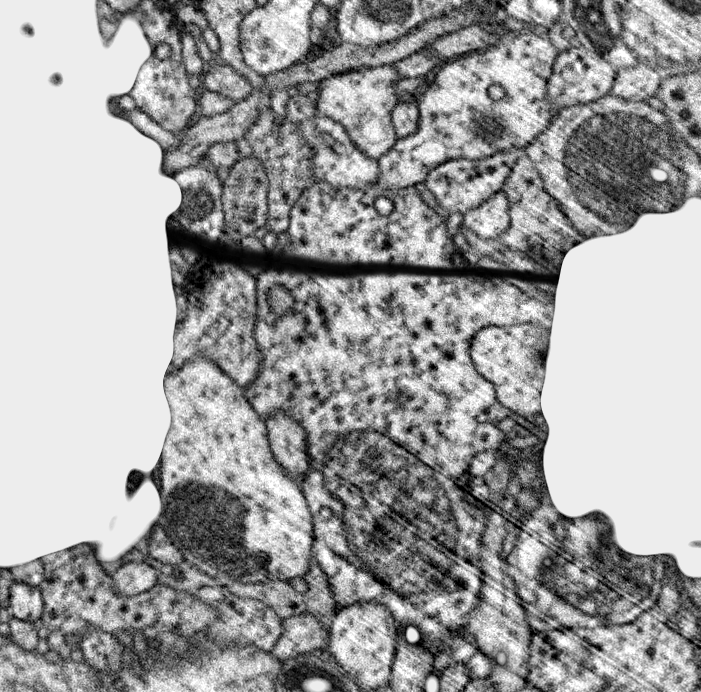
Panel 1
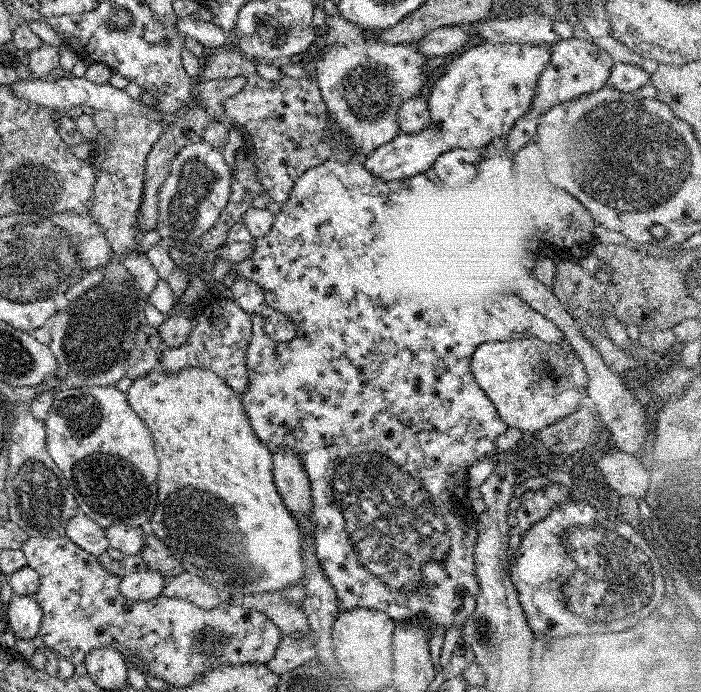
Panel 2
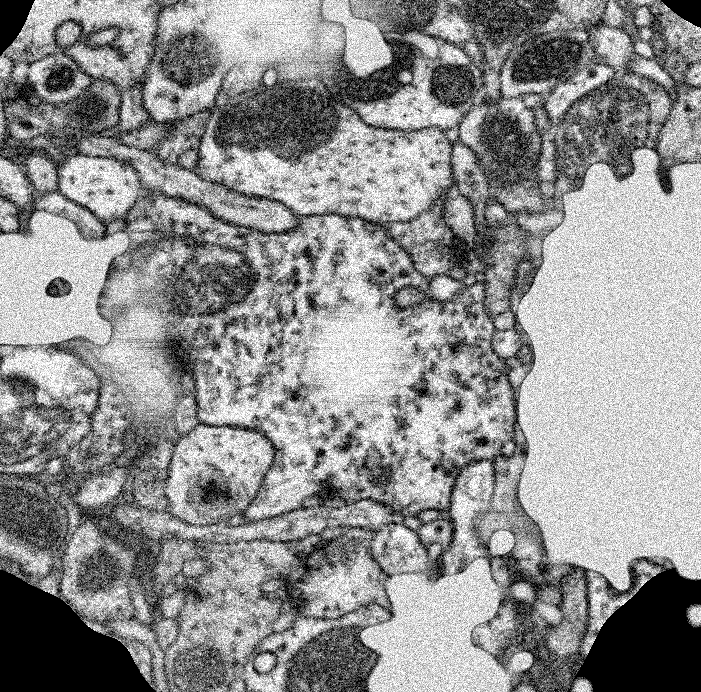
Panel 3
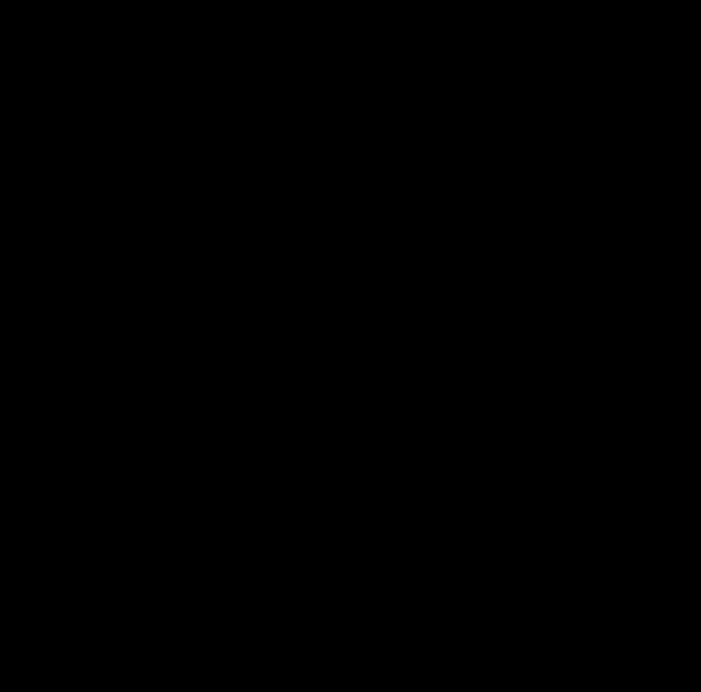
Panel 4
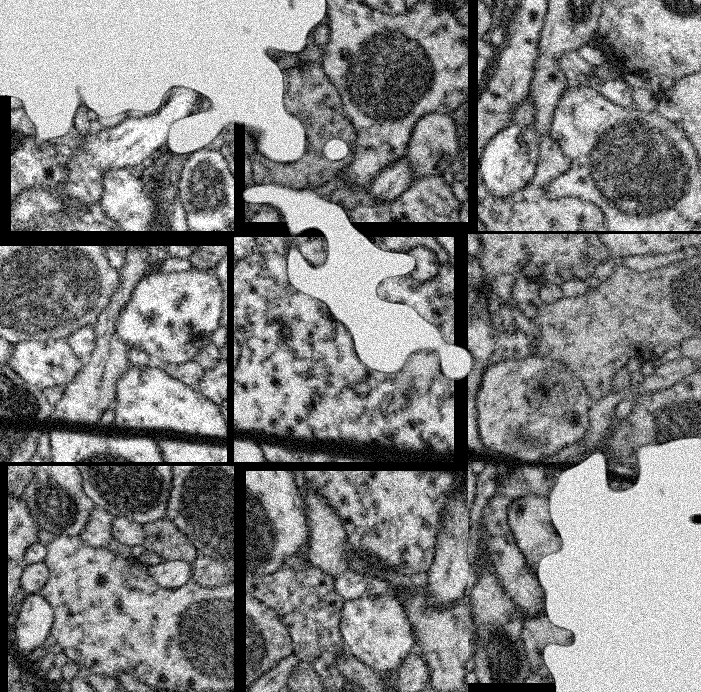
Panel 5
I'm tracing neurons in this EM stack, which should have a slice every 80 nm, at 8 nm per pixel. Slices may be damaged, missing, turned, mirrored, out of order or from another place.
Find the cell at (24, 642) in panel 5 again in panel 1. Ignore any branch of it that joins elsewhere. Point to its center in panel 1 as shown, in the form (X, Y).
(25, 602)

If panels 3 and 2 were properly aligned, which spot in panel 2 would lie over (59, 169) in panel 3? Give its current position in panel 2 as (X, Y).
(375, 686)

